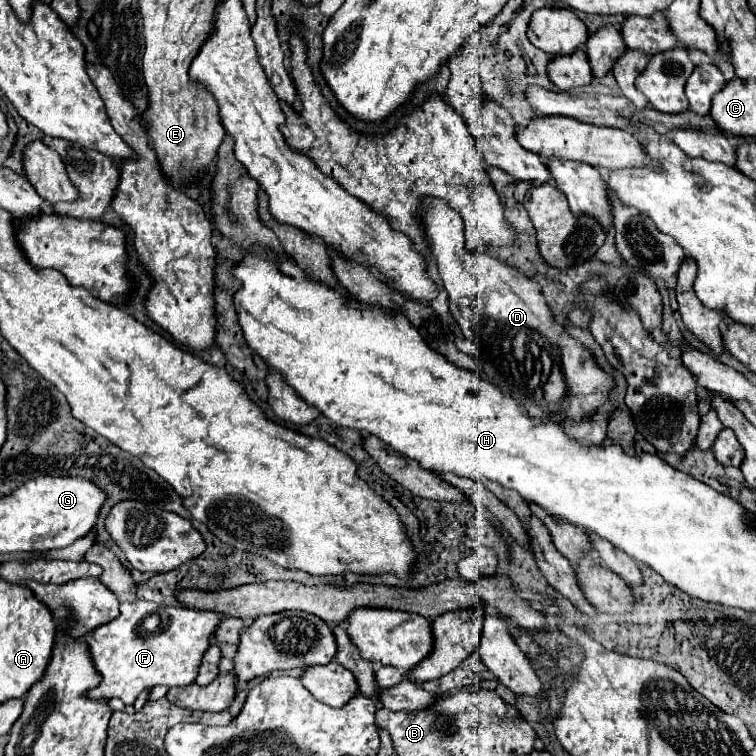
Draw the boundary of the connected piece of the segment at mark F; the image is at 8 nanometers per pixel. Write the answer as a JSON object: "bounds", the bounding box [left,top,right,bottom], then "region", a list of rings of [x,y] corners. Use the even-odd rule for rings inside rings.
{"bounds":[84,602,222,704],"region":[[[122,602],[120,616],[84,636],[84,642],[90,648],[96,670],[102,674],[102,682],[88,696],[90,698],[120,698],[124,704],[134,704],[136,696],[144,688],[152,688],[158,684],[166,686],[186,686],[192,684],[198,676],[198,668],[202,664],[202,656],[210,646],[210,638],[220,626],[222,618],[210,610],[192,610],[178,606],[164,606],[156,602]]]}

